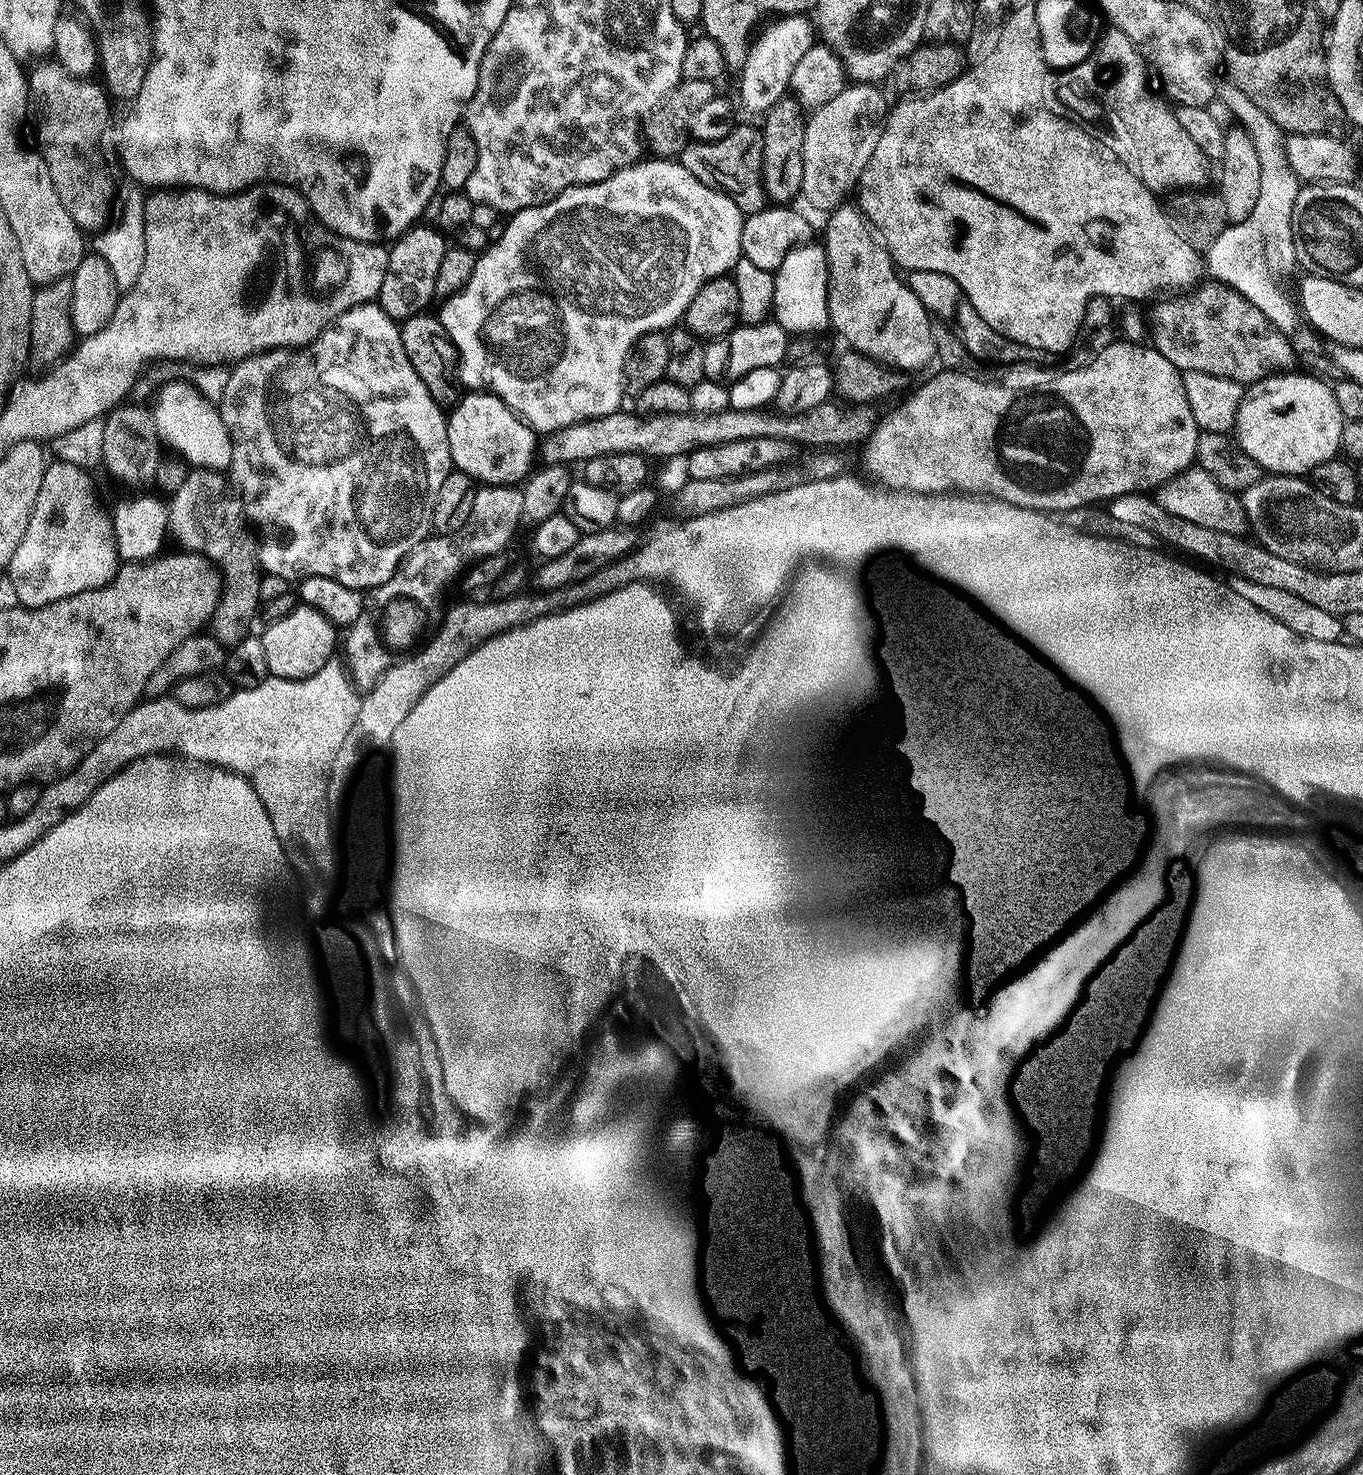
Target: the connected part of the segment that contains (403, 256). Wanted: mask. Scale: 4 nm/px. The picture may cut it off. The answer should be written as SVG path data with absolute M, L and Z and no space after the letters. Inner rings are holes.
M420 227L409 228L388 248L386 278L382 278L382 290L378 303L380 308L386 310L386 314L390 314L390 318L397 322L421 315L427 309L424 307L436 296L438 270L442 267L446 236L443 231L435 227L432 227L433 229Z

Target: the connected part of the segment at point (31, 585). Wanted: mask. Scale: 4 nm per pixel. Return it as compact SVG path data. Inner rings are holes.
M64 484L38 492L30 526L12 555L6 573L14 590L18 590L23 607L41 608L74 594L101 588L114 579L122 561L116 548L112 517L102 504L99 491L88 500L88 496L76 496L72 488L64 488Z

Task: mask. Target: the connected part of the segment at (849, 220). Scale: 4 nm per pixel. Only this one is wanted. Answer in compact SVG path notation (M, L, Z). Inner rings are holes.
M844 202L839 207L827 213L828 225L824 228L824 240L822 239L822 247L828 256L828 314L830 317L831 327L837 328L846 339L849 340L849 345L855 346L859 351L865 352L870 348L870 336L876 334L876 328L874 324L878 322L878 312L920 312L924 309L922 302L918 302L918 294L914 294L914 290L910 290L907 279L901 278L900 280L896 277L898 273L897 265L894 263L891 256L888 255L888 249L884 247L883 243L878 239L877 233L873 231L867 220L864 219L863 212L860 211L859 207L849 205L850 203Z

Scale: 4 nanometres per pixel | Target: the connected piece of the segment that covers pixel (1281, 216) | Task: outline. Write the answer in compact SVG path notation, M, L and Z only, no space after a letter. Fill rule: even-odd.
M1224 82L1218 88L1219 103L1224 103L1232 111L1232 116L1239 127L1245 128L1254 142L1254 150L1258 150L1258 166L1262 166L1262 190L1258 190L1258 202L1254 202L1254 210L1250 218L1237 224L1228 224L1214 238L1206 249L1206 272L1213 281L1233 288L1242 294L1262 314L1269 323L1285 334L1292 334L1298 320L1298 308L1292 305L1292 300L1276 285L1272 277L1272 268L1268 259L1275 252L1292 251L1292 198L1294 195L1294 175L1287 162L1287 146L1285 133L1277 124L1250 98L1246 98L1246 90L1238 90L1231 82Z

